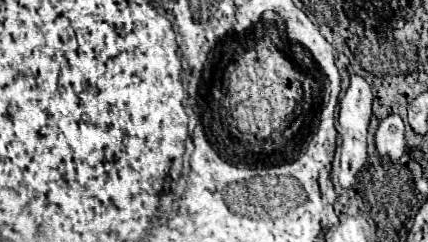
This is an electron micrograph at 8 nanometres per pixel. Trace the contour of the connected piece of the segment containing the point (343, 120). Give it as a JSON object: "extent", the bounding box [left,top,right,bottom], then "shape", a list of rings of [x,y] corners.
{"extent":[340,76,372,190],"shape":[[[354,76],[350,80],[350,88],[346,90],[344,98],[340,100],[340,126],[346,130],[346,134],[342,134],[342,146],[340,146],[342,148],[340,186],[344,190],[348,190],[354,184],[356,174],[366,164],[366,128],[368,128],[370,116],[372,116],[372,90],[362,76]]]}

